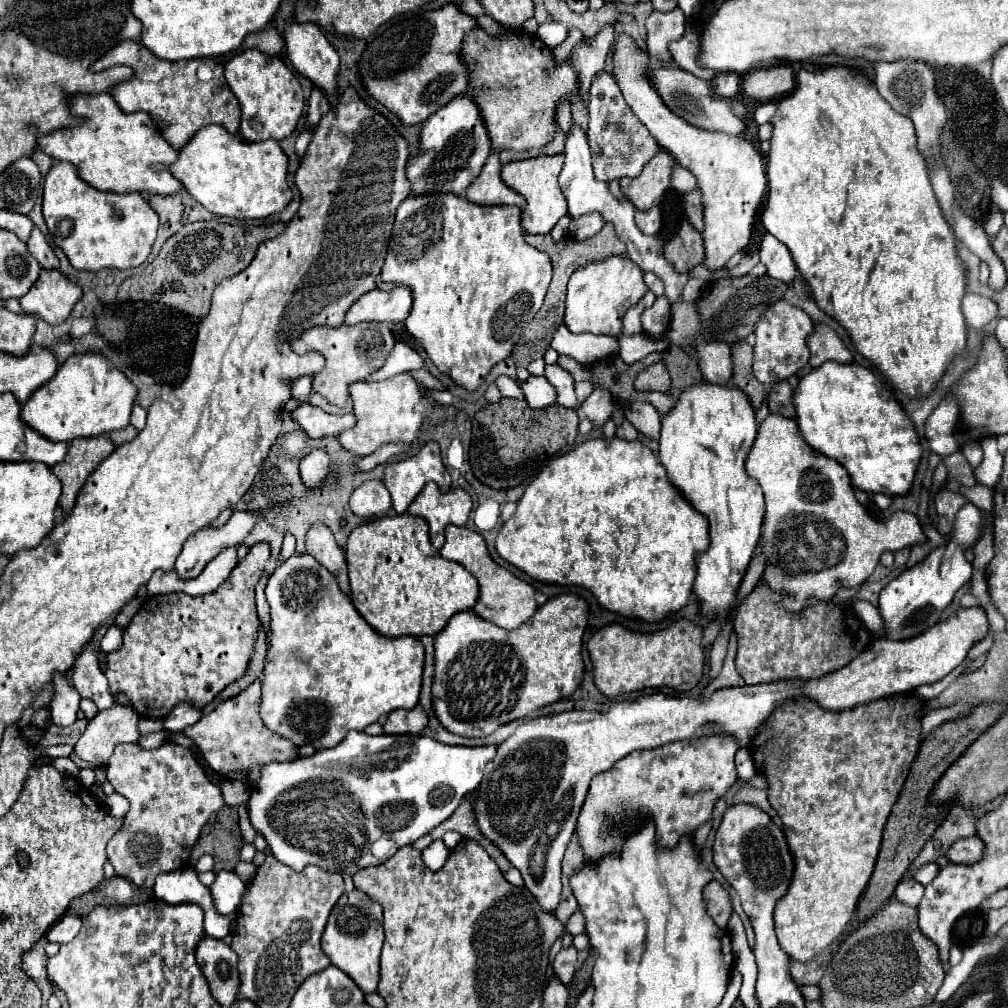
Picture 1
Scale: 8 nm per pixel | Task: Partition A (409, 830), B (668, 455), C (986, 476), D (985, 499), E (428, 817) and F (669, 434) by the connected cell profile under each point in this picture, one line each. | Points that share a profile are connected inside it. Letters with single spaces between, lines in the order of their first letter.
A E
B F
C
D

